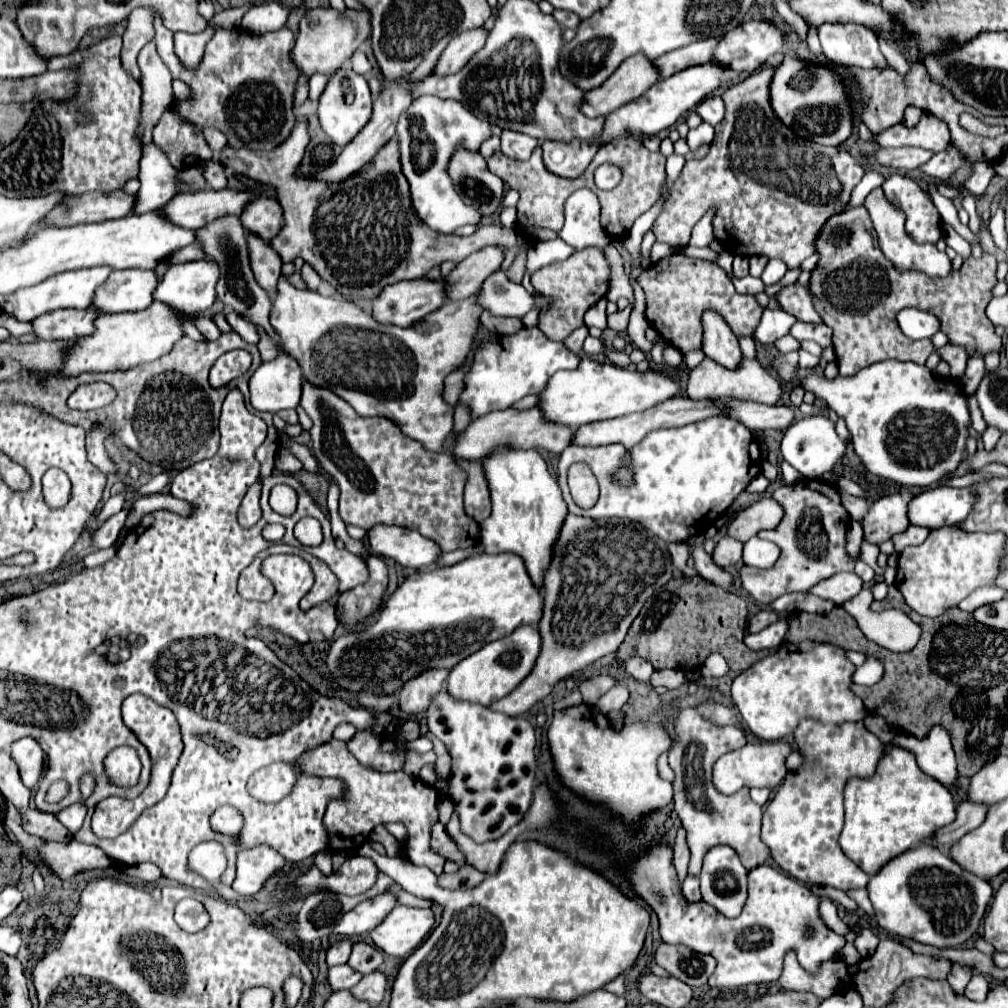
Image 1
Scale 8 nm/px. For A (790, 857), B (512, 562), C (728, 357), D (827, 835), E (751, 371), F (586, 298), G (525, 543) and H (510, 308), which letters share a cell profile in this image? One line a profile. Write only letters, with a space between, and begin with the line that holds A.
A D
B
C
E
F
G
H

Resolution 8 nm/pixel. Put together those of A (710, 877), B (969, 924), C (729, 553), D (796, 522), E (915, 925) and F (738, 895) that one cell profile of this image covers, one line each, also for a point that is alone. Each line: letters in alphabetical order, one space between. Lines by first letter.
A F
B E
C
D

